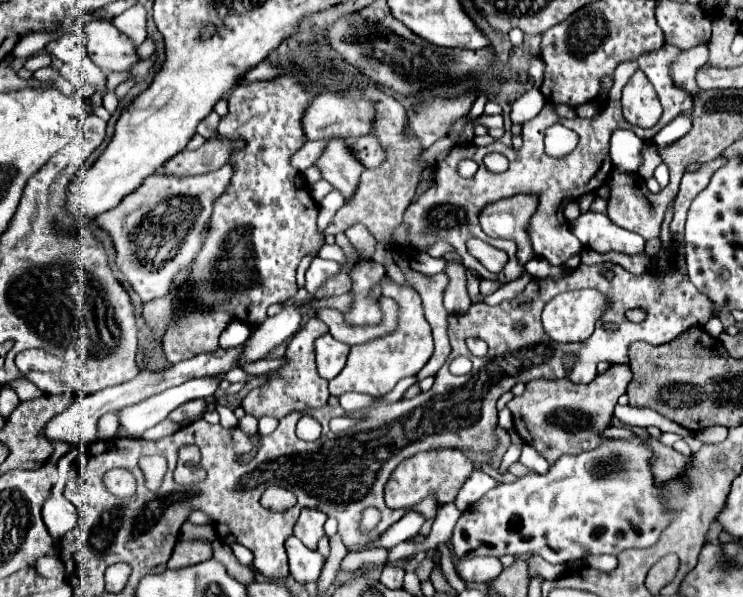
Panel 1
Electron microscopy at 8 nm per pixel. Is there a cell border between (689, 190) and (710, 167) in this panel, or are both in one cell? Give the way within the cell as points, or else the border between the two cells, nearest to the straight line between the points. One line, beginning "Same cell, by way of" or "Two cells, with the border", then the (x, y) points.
Same cell, by way of (690, 182)

